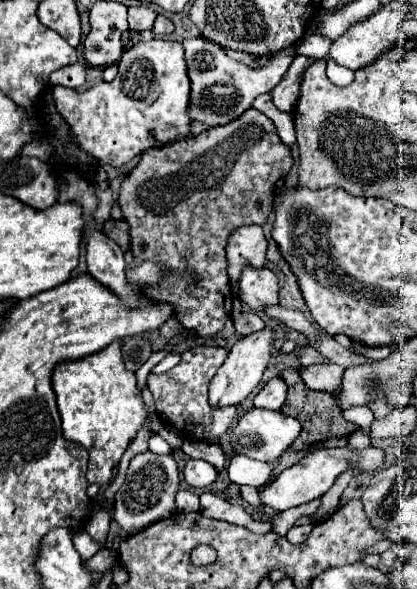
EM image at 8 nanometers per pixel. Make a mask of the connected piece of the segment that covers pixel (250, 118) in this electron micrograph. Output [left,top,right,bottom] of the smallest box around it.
[117,108,291,338]

